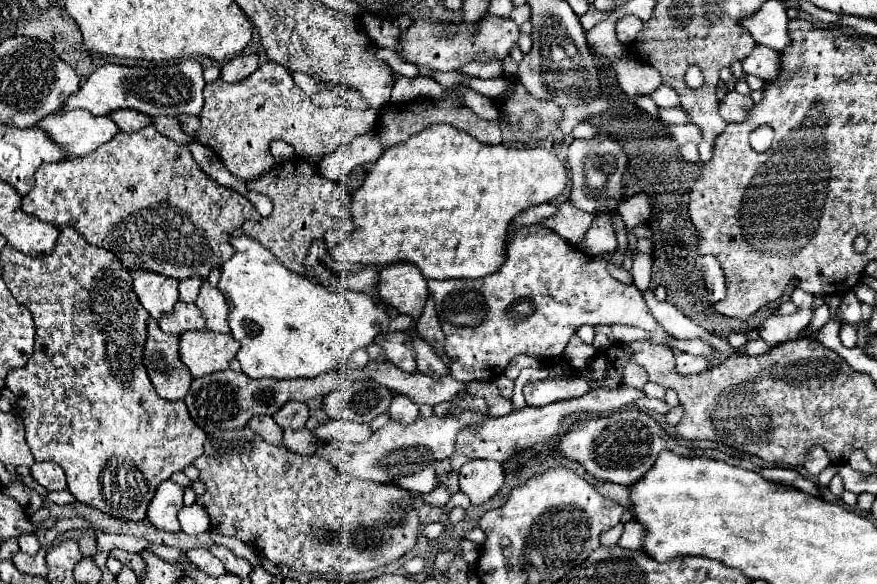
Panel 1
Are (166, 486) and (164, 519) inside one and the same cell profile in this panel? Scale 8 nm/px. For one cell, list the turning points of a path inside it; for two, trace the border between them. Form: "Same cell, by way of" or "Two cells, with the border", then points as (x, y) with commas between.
Same cell, by way of (163, 519)

